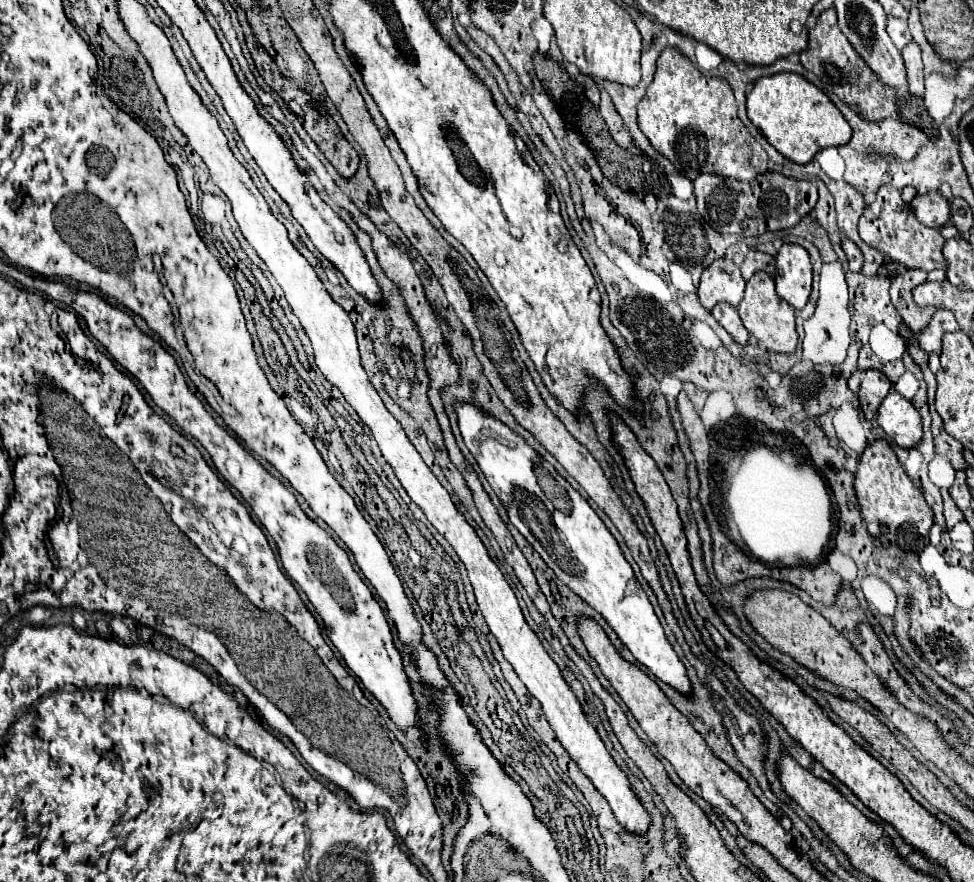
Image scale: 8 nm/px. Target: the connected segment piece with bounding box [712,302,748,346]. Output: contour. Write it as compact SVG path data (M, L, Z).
M716 304L712 308L712 316L726 328L726 332L738 342L738 344L746 344L748 342L748 330L744 328L740 316L738 316L738 310L732 306L732 304Z

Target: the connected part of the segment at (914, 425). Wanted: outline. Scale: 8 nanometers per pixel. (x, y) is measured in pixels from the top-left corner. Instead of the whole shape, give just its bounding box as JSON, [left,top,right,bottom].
[876,392,922,450]

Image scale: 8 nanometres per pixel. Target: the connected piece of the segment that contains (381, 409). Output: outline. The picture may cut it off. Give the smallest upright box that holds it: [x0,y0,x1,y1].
[338,380,650,834]

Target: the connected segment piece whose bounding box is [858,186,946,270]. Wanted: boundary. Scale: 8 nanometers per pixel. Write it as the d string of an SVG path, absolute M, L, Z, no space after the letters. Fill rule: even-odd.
M882 186L876 194L876 200L868 204L864 210L860 224L858 224L860 238L890 256L892 260L906 264L908 268L922 268L922 270L936 270L944 268L944 256L942 256L942 246L944 238L940 230L928 228L916 220L916 214L912 212L912 206L906 204L900 198L900 192L894 186Z

